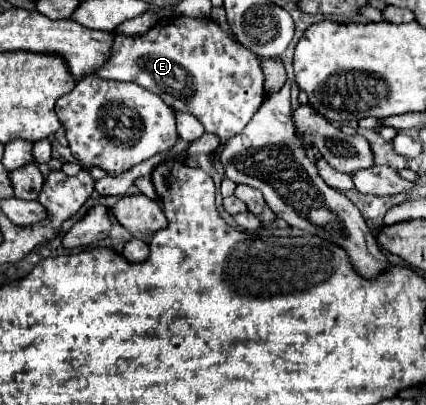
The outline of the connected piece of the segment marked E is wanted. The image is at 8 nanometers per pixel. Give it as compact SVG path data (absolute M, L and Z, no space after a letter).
M163 18L143 34L127 36L115 32L107 62L91 74L119 82L137 82L139 86L163 98L163 102L167 102L167 106L171 106L173 110L191 112L203 124L205 132L219 136L221 146L251 122L253 114L259 110L265 98L263 72L257 56L235 42L231 36L227 36L211 18Z

